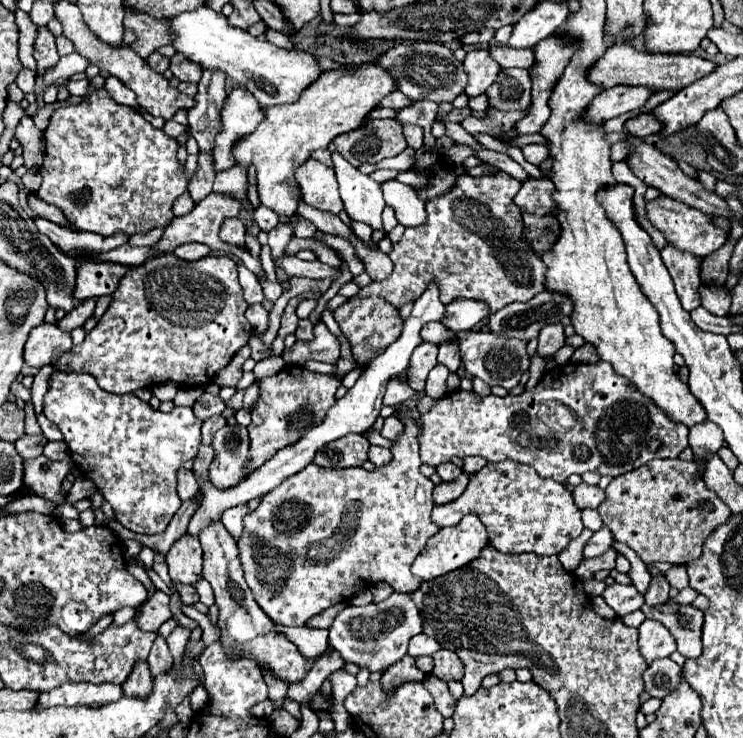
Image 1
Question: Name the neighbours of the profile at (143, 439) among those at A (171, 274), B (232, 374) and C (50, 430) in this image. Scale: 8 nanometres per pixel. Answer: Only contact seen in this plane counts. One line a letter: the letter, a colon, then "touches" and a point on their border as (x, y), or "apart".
A: touches (96, 381)
B: apart
C: touches (54, 424)

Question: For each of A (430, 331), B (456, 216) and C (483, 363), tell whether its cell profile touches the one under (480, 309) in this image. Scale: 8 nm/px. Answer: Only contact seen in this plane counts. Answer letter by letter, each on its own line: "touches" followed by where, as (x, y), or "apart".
A: touches (448, 328)
B: touches (472, 298)
C: touches (463, 330)

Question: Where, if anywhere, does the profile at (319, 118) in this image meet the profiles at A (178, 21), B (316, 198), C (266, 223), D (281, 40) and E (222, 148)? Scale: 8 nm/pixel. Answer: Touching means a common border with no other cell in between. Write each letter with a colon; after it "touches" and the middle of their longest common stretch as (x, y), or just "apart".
A: touches (297, 96)
B: touches (296, 179)
C: touches (271, 211)
D: apart
E: touches (244, 135)

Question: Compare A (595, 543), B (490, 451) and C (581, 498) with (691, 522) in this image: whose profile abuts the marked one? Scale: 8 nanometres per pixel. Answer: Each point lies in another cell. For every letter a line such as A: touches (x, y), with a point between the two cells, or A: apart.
A: touches (611, 531)
B: touches (645, 464)
C: touches (602, 501)

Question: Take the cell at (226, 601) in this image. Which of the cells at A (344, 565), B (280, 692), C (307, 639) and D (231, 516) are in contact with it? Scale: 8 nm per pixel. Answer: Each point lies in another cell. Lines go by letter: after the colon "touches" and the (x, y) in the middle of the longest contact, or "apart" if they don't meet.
A: touches (250, 587)
B: touches (276, 675)
C: touches (295, 644)
D: touches (227, 530)

